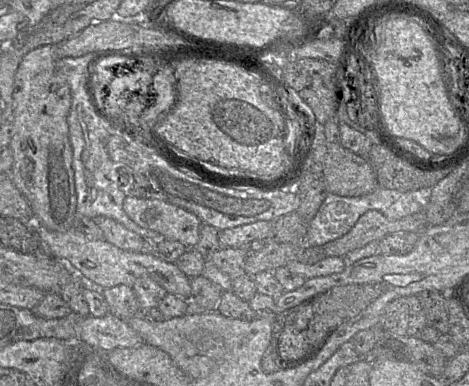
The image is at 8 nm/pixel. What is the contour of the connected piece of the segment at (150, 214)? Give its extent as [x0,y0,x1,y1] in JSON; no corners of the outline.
[123,196,202,248]

